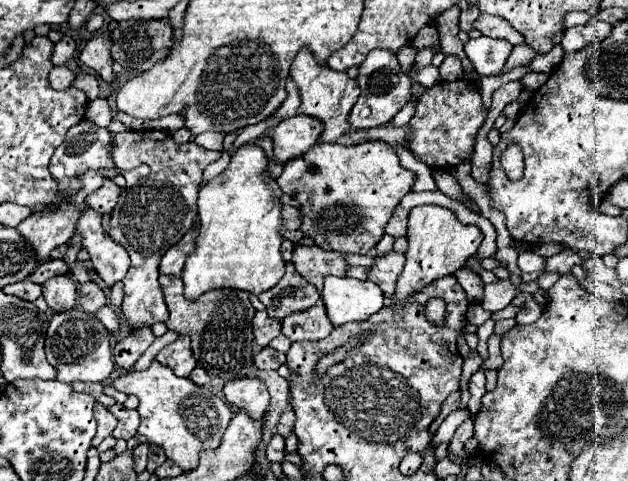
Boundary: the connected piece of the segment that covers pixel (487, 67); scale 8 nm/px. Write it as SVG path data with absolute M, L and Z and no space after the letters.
M478 37L466 41L464 51L480 75L498 77L504 71L504 63L512 51L512 45L502 39Z

